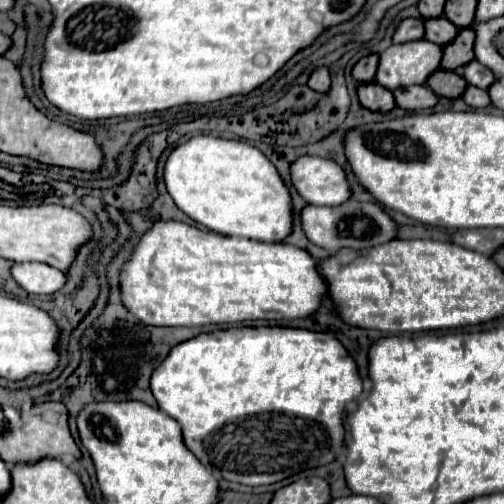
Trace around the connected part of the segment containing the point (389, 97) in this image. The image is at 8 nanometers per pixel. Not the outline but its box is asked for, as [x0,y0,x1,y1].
[359,83,395,111]

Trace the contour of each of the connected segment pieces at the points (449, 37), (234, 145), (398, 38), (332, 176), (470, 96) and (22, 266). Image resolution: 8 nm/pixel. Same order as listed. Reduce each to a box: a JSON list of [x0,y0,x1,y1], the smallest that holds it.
[[423,17,459,47],[165,135,293,243],[393,19,425,43],[291,157,353,205],[463,87,491,109],[13,263,67,295]]

